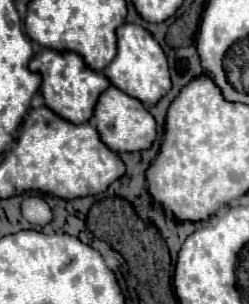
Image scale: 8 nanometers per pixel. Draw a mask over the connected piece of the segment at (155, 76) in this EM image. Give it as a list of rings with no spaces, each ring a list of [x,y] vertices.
[[[122,24],[116,30],[116,36],[118,36],[118,54],[104,68],[104,76],[110,80],[112,86],[140,100],[144,106],[156,104],[172,86],[170,72],[168,72],[168,60],[162,48],[158,46],[158,42],[152,38],[150,32],[146,32],[142,26],[136,26],[136,24]]]

